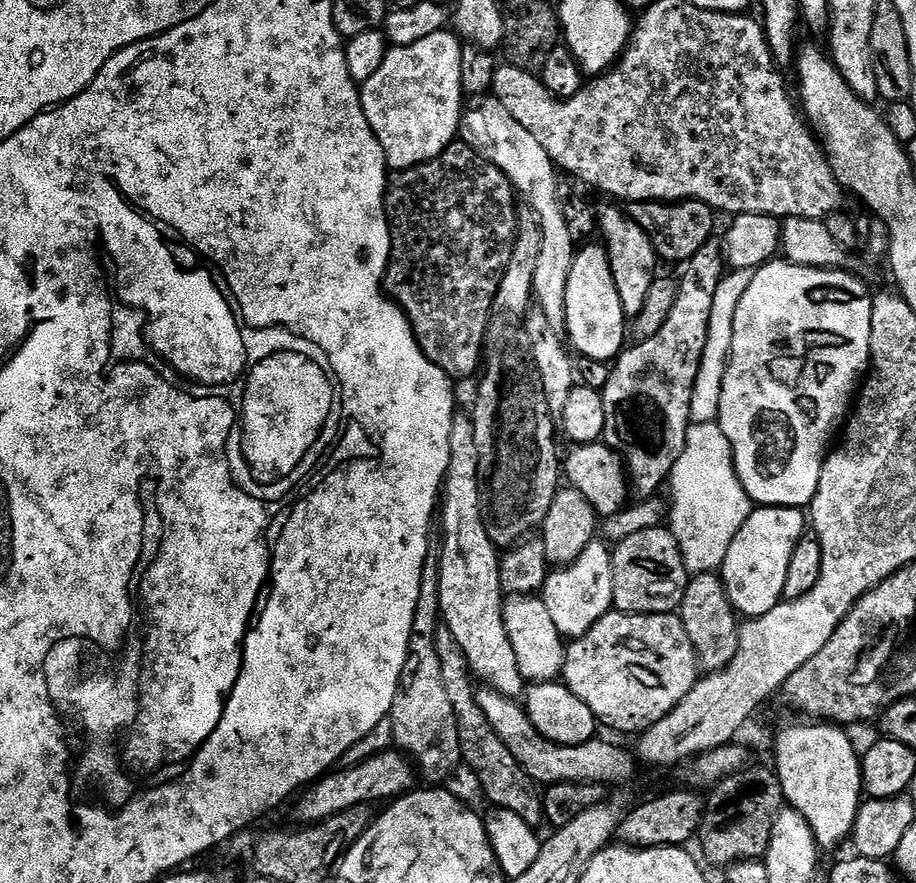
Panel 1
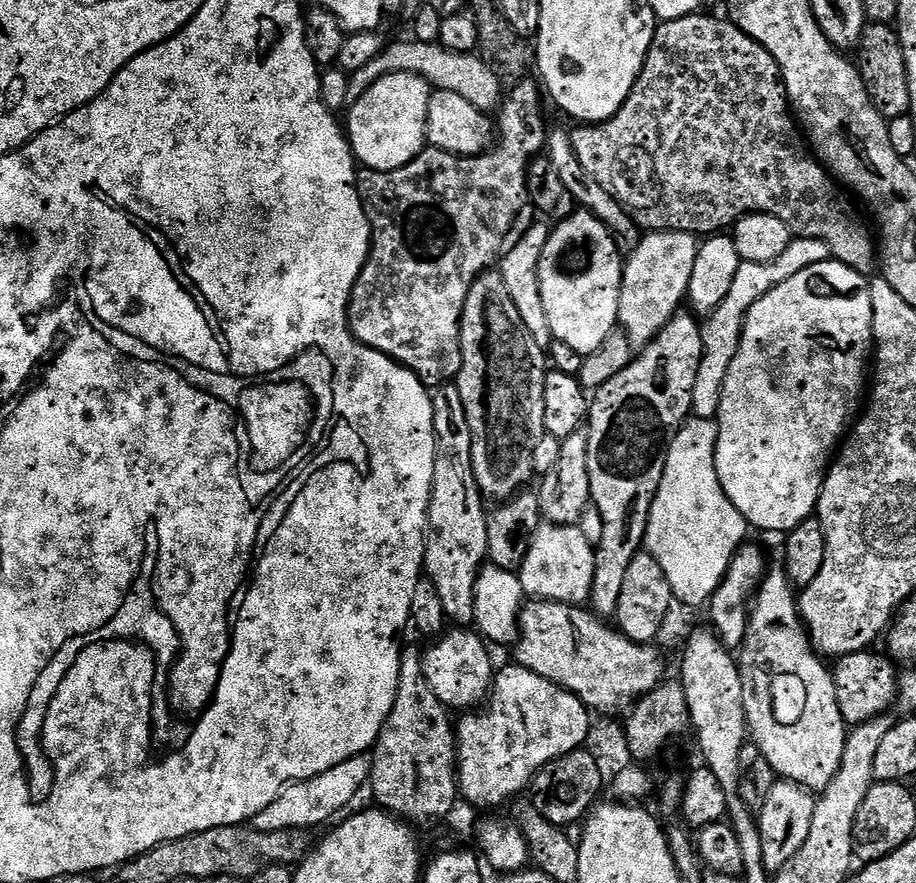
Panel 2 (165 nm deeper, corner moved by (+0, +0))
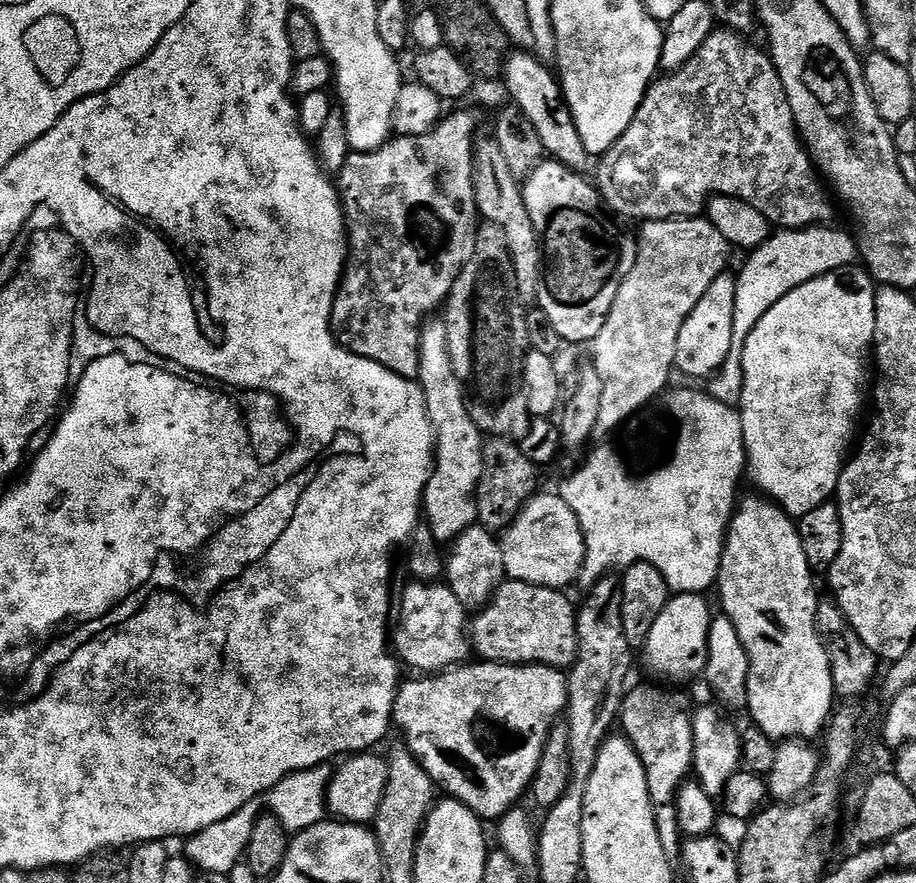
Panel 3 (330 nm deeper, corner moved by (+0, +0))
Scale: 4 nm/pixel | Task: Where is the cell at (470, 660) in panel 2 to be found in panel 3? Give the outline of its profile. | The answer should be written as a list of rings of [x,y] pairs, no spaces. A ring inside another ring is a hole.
[[[408,582],[404,593],[399,593],[398,612],[399,608],[400,621],[394,624],[394,652],[403,663],[405,660],[420,674],[439,674],[469,659],[470,616],[447,583]]]

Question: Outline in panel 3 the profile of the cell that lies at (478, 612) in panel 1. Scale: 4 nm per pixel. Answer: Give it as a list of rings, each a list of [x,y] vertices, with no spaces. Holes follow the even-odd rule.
[[[440,318],[425,320],[420,329],[420,374],[418,377],[420,389],[424,392],[424,405],[428,411],[428,421],[432,424],[434,437],[434,463],[428,485],[422,501],[422,516],[430,526],[434,538],[441,545],[451,545],[464,531],[477,523],[476,495],[478,494],[479,478],[482,476],[483,448],[485,437],[474,426],[474,418],[470,418],[468,402],[464,399],[464,386],[454,374],[454,366],[450,362],[448,349],[448,326]]]

